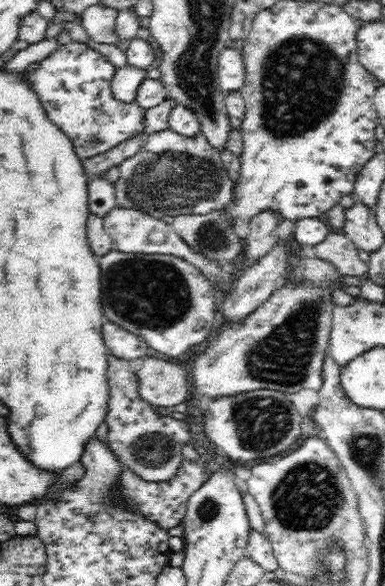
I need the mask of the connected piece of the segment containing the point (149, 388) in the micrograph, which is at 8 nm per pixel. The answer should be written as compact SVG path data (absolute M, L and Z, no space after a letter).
M157 357L133 362L138 381L138 397L152 406L172 408L188 398L184 366Z

